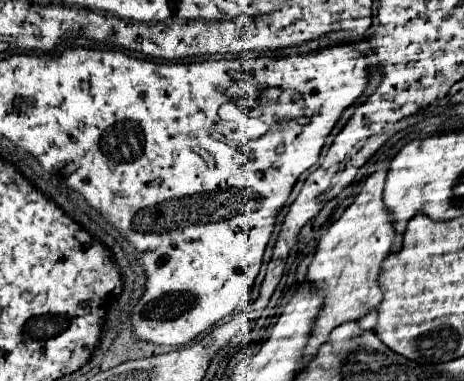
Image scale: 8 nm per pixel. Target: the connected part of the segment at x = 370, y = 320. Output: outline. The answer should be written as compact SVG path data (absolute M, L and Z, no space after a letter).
M376 309L371 310L358 320L358 325L363 331L372 331L377 324L378 314Z

